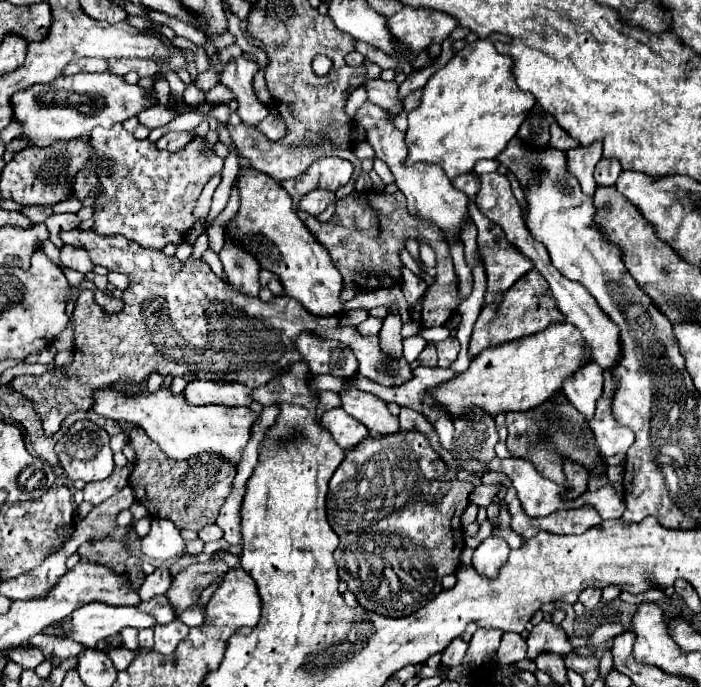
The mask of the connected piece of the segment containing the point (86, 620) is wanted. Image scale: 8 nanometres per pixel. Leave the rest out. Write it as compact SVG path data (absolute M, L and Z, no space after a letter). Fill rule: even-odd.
M91 602L75 610L71 618L67 616L67 620L61 620L59 628L65 630L71 640L95 648L99 640L113 636L127 626L137 630L153 628L155 618L135 606L107 606L103 602Z

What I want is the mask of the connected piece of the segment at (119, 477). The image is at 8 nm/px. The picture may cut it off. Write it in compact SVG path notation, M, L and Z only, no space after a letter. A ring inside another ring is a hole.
M127 464L127 466L115 466L113 474L101 482L89 482L85 484L85 502L91 502L91 504L101 504L105 502L107 498L111 498L115 492L119 492L121 488L127 486L127 480L129 480L129 474L131 474L133 466Z

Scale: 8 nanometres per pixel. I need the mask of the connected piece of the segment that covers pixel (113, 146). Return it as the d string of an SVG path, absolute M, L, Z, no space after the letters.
M115 124L115 128L109 130L95 128L91 132L91 146L95 154L115 160L111 172L99 172L99 168L89 166L89 172L73 184L73 196L79 198L83 206L95 208L93 230L103 236L121 234L153 250L163 250L165 244L179 244L183 240L195 224L193 210L203 186L215 172L223 170L223 160L211 148L207 156L199 152L203 142L197 138L185 150L171 154L159 150L149 140L135 140L123 124Z

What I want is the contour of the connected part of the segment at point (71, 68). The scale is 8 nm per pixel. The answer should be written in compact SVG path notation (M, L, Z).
M81 58L73 64L69 64L63 74L75 74L75 72L103 72L107 70L107 62L105 60L97 60L97 58Z

